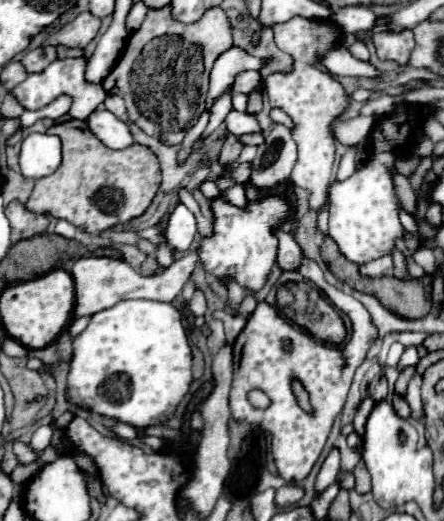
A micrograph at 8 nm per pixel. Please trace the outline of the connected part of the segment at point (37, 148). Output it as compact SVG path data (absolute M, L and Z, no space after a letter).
M31 133L23 139L19 151L19 169L23 179L41 179L61 165L61 141L55 135Z

